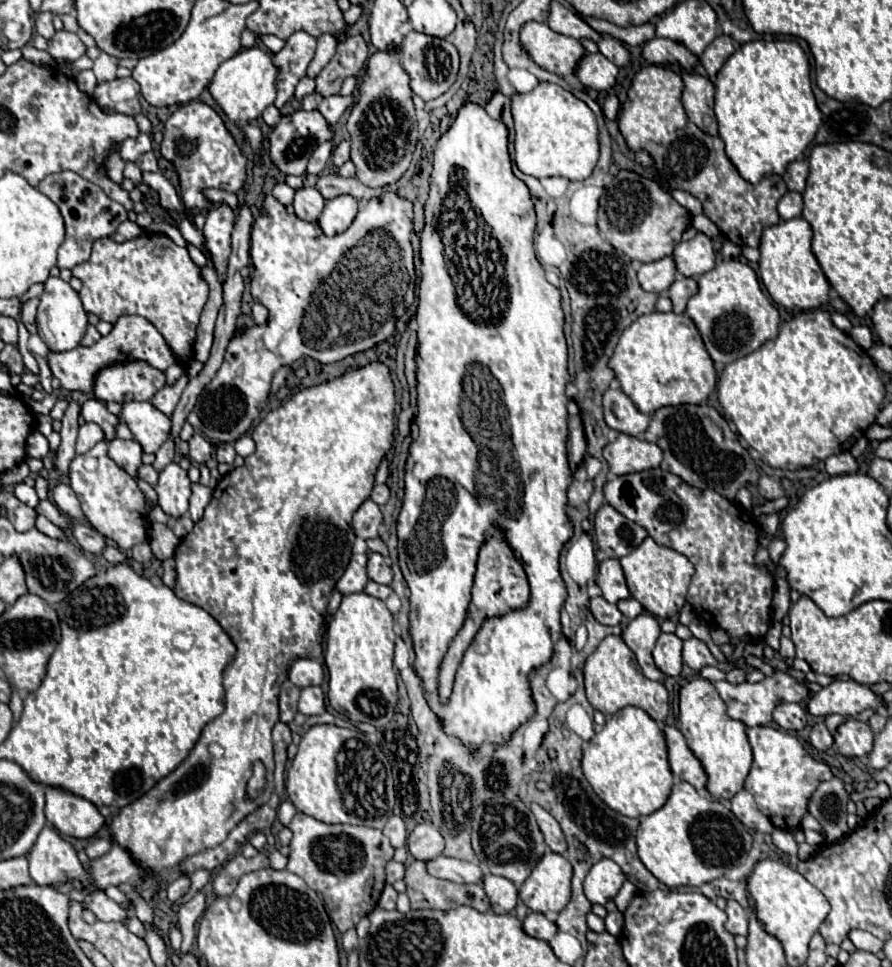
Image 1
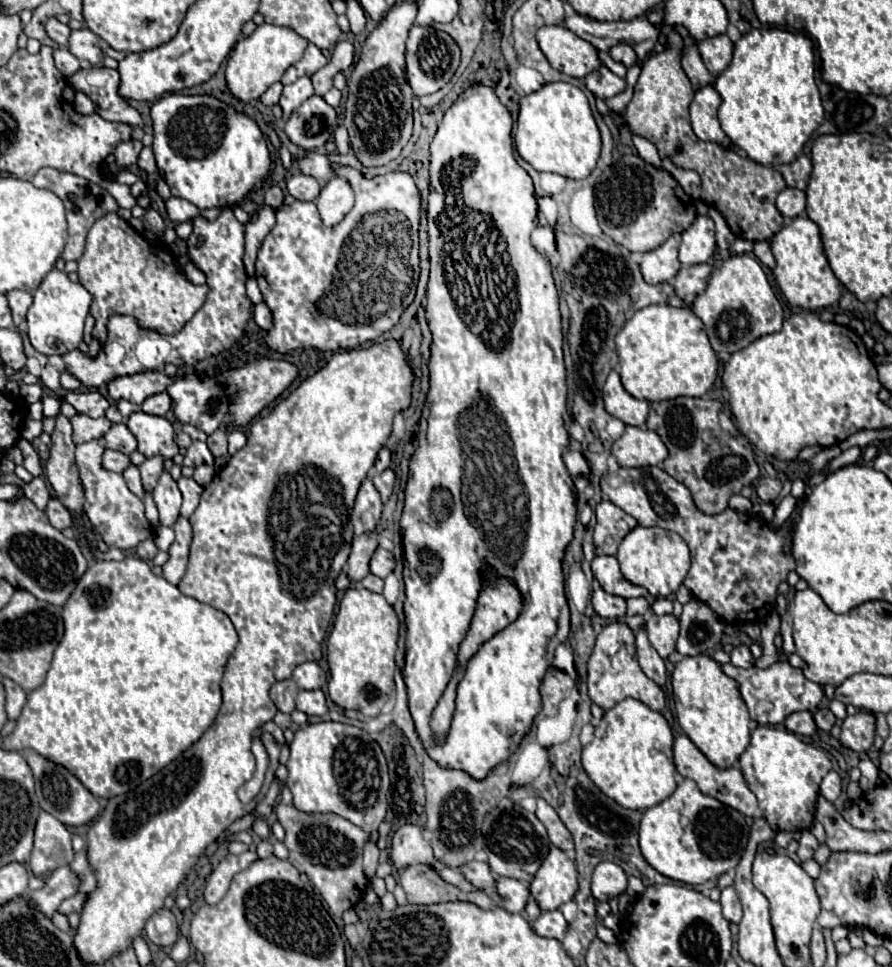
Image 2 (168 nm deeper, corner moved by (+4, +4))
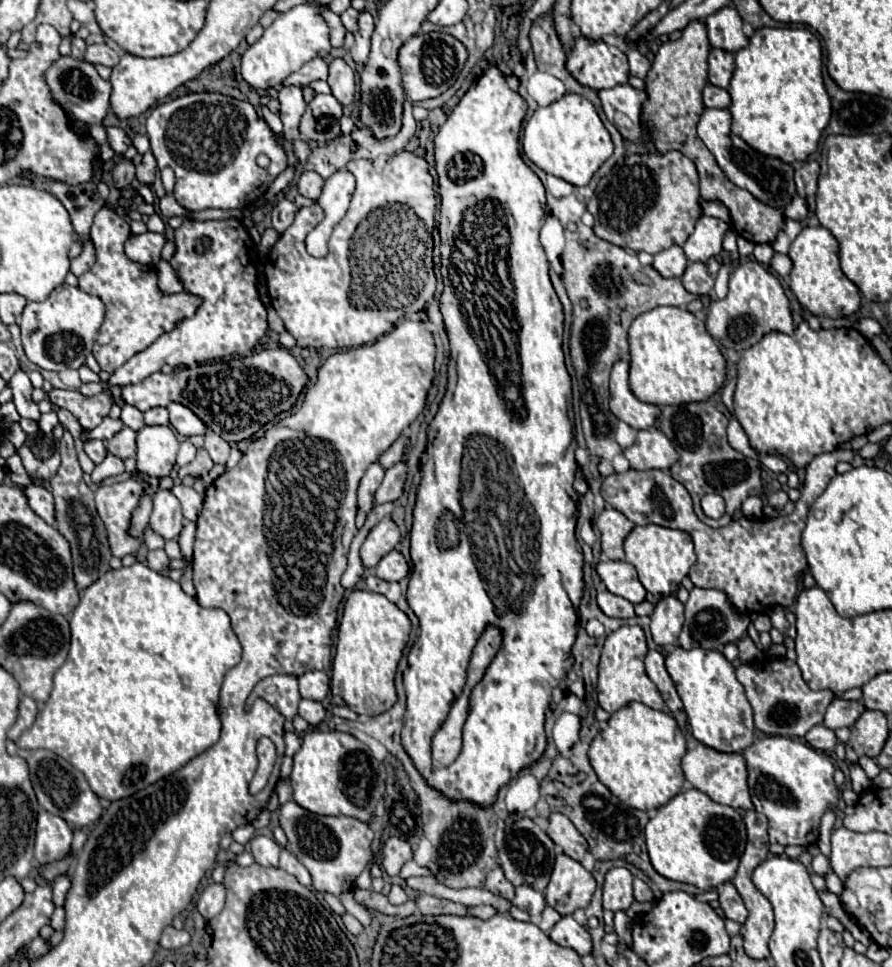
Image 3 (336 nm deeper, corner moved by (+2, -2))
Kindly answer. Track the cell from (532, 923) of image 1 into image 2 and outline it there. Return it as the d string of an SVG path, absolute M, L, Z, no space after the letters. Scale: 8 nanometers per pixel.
M543 911L533 923L531 923L533 931L541 937L553 937L553 939L561 939L567 931L567 921L561 915L561 911Z

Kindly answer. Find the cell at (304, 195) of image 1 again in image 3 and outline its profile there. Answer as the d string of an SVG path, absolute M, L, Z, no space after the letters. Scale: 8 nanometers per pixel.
M303 171L299 181L297 181L297 189L303 197L309 197L309 199L317 199L321 195L321 189L323 189L323 177L315 171Z

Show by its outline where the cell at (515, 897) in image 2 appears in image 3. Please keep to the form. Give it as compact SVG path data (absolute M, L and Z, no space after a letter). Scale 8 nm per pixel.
M519 885L519 887L515 889L515 899L513 899L511 903L513 903L515 907L527 911L527 913L533 915L533 917L539 917L541 911L543 911L545 905L547 905L543 893L535 891L535 889L529 887L529 885Z

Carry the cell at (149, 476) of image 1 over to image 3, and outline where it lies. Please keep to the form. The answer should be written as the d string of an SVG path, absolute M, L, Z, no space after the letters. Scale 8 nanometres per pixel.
M97 439L85 441L85 443L83 443L83 449L85 449L85 453L91 457L93 463L101 463L101 461L103 461L103 455L107 453L103 441L97 441Z

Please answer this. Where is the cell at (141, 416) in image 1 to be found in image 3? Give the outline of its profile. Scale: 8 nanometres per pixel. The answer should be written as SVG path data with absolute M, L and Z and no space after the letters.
M143 427L137 433L137 469L149 477L167 477L177 451L179 441L171 427Z

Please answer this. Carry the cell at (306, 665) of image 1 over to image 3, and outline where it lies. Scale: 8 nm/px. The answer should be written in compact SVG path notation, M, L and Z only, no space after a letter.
M307 671L299 677L299 693L305 699L323 701L329 693L329 677L323 671Z

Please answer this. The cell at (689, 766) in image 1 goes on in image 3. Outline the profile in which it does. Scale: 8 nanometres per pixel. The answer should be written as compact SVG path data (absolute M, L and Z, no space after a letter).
M699 743L683 757L683 771L685 771L685 779L691 781L695 789L707 793L715 803L729 805L733 809L743 809L743 811L753 809L749 787L747 787L747 765L743 753L723 753Z

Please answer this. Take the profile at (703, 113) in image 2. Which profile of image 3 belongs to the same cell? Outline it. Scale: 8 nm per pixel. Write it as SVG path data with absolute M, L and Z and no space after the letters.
M705 109L697 127L697 133L701 141L707 145L707 149L715 155L719 167L729 177L731 183L735 183L741 189L747 189L755 199L769 207L785 209L791 199L795 197L795 183L793 183L793 167L777 157L767 157L753 147L749 147L743 139L737 135L731 135L731 113L727 109Z

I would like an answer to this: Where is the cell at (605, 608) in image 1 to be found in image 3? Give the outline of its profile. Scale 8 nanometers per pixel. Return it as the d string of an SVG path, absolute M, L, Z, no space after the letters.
M603 589L603 591L597 593L597 603L599 603L601 611L607 617L619 617L619 619L631 619L631 617L635 617L633 605L627 599L609 593L607 589Z

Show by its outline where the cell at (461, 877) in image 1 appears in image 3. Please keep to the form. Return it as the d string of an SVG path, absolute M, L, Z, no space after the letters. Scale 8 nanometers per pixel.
M497 867L491 871L491 875L487 875L487 881L485 881L485 887L495 893L495 895L501 895L505 899L513 899L515 897L515 887L505 879L503 875L503 869Z

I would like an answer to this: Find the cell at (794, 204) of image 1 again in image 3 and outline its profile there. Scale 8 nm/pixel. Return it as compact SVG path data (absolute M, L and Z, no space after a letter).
M795 195L795 199L791 199L791 203L787 205L787 211L785 211L785 215L795 221L803 221L807 217L807 213L809 213L809 205L799 195Z

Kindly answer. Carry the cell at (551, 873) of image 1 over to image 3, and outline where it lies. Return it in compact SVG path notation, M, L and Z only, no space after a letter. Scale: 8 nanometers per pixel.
M559 853L545 889L545 901L561 915L571 915L575 909L585 909L595 893L593 875L575 859Z

